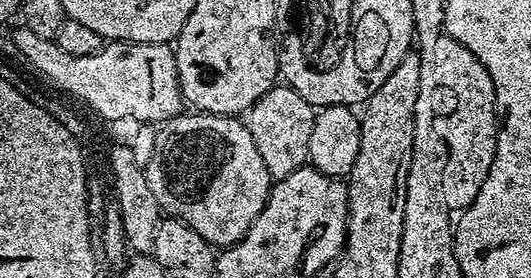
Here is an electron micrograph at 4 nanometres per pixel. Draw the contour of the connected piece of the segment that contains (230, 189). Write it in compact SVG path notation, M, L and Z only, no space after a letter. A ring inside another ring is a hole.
M200 111L190 114L190 117L173 117L157 129L155 151L151 151L151 159L143 166L145 178L151 187L151 195L155 195L158 206L170 218L190 225L208 245L228 247L247 235L251 223L263 211L269 198L271 178L267 167L263 167L263 159L244 120L233 115L214 115Z

